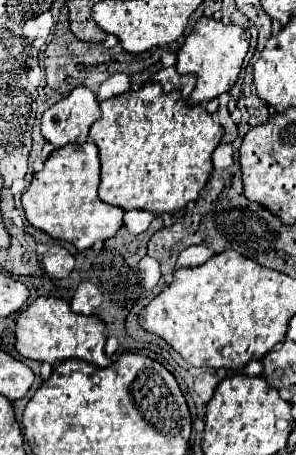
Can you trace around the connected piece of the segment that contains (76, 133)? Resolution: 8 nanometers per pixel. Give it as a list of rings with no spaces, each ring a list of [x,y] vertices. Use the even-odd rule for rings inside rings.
[[[78,86],[44,112],[42,136],[56,148],[66,144],[84,144],[88,140],[90,126],[98,118],[100,110],[94,92]]]

